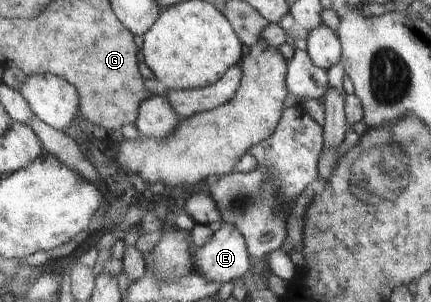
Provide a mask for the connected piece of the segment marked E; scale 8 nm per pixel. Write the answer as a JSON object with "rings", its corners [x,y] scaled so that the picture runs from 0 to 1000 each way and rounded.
{"rings":[[[524,735],[499,772],[494,798],[457,825],[457,838],[452,838],[452,901],[480,917],[485,930],[503,930],[517,944],[564,924],[582,897],[582,884],[589,881],[585,874],[594,874],[594,861],[580,838],[578,805],[573,805],[568,778],[555,765],[555,752]]]}

